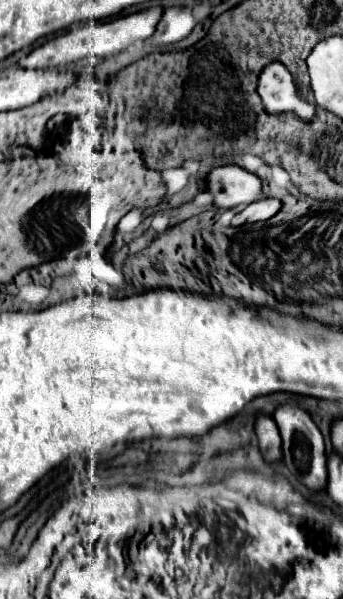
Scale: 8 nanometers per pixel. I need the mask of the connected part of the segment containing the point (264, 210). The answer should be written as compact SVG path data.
M262 198L258 202L248 204L240 214L232 218L232 226L242 226L242 224L254 224L254 222L266 222L272 216L276 216L282 208L282 202L276 198Z

